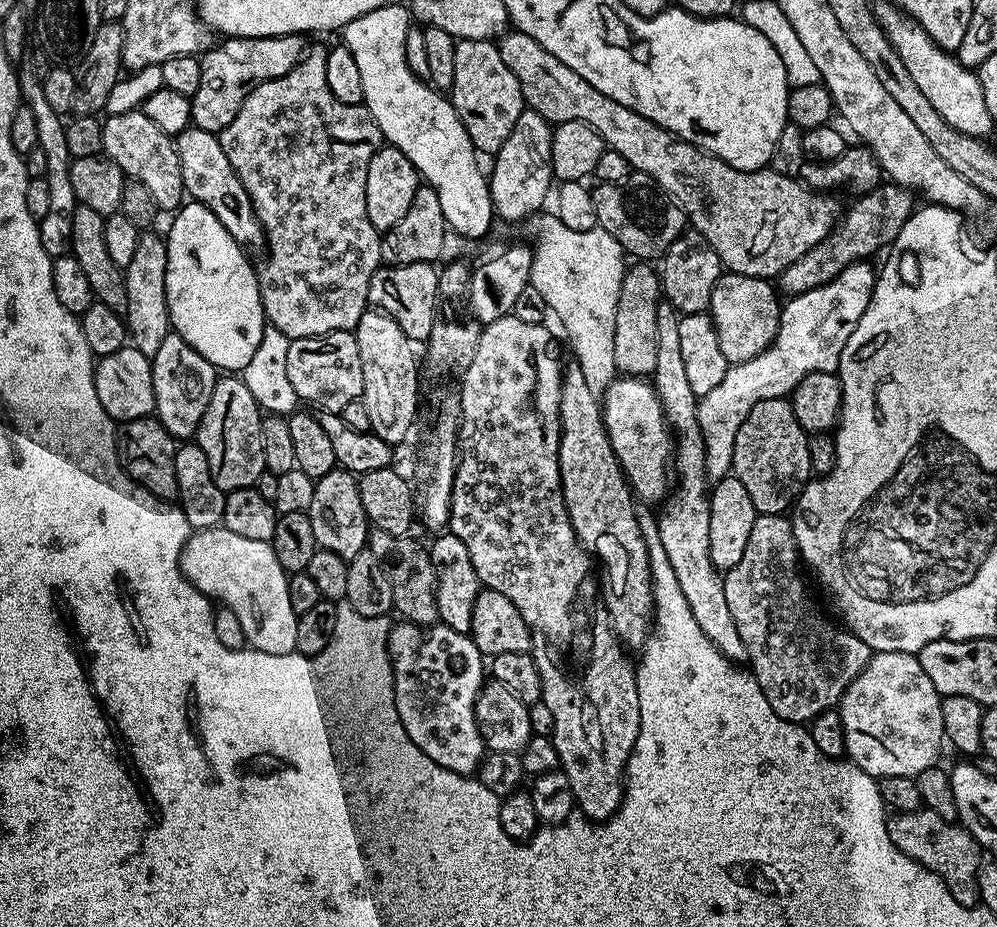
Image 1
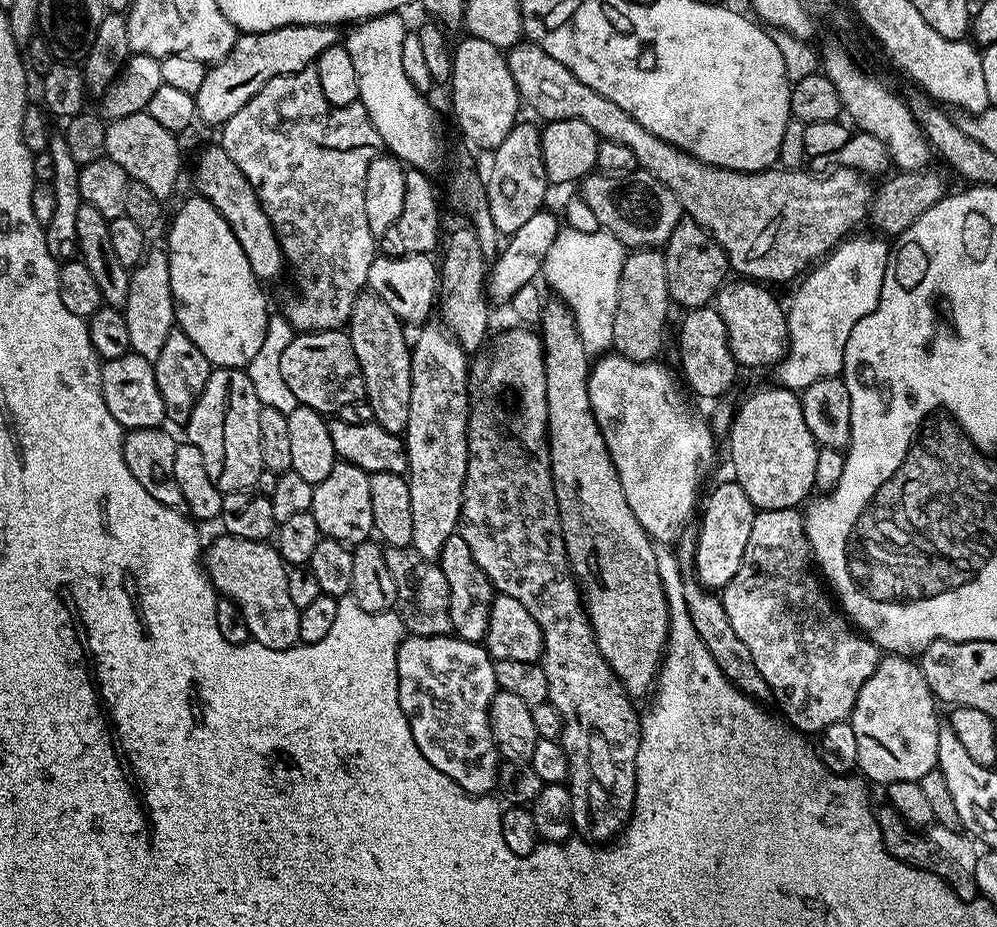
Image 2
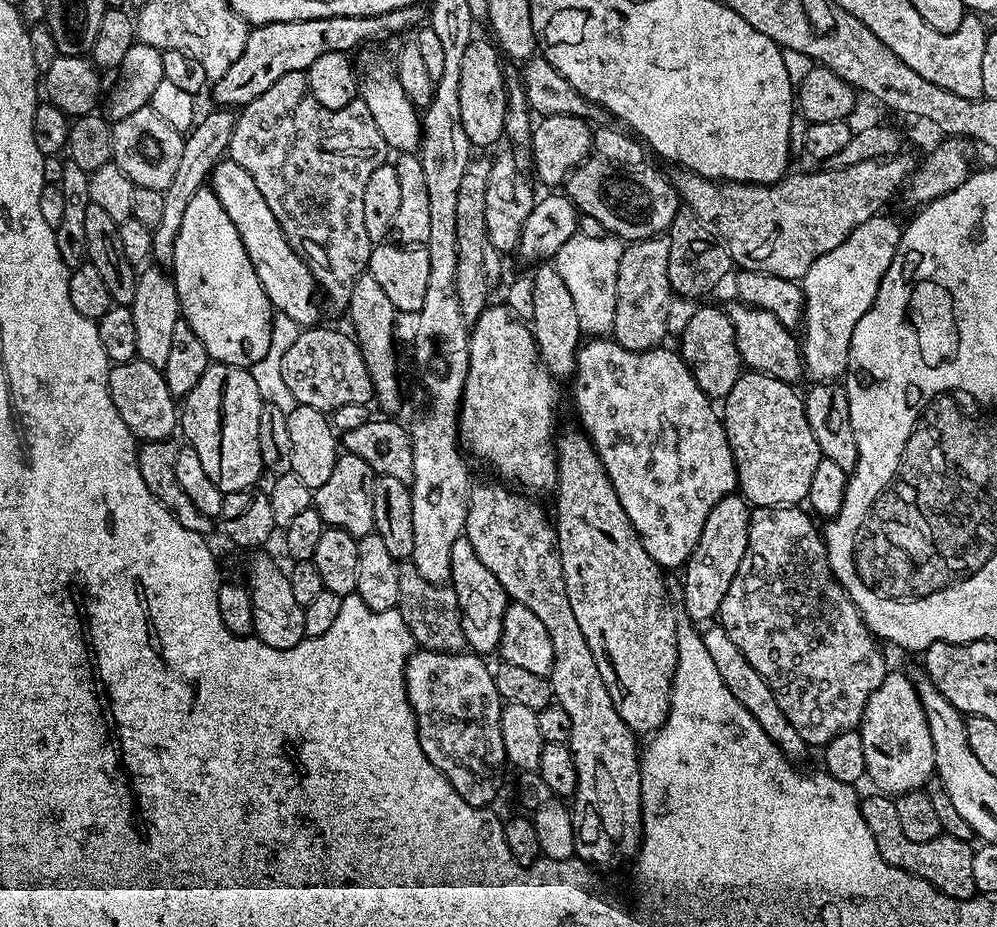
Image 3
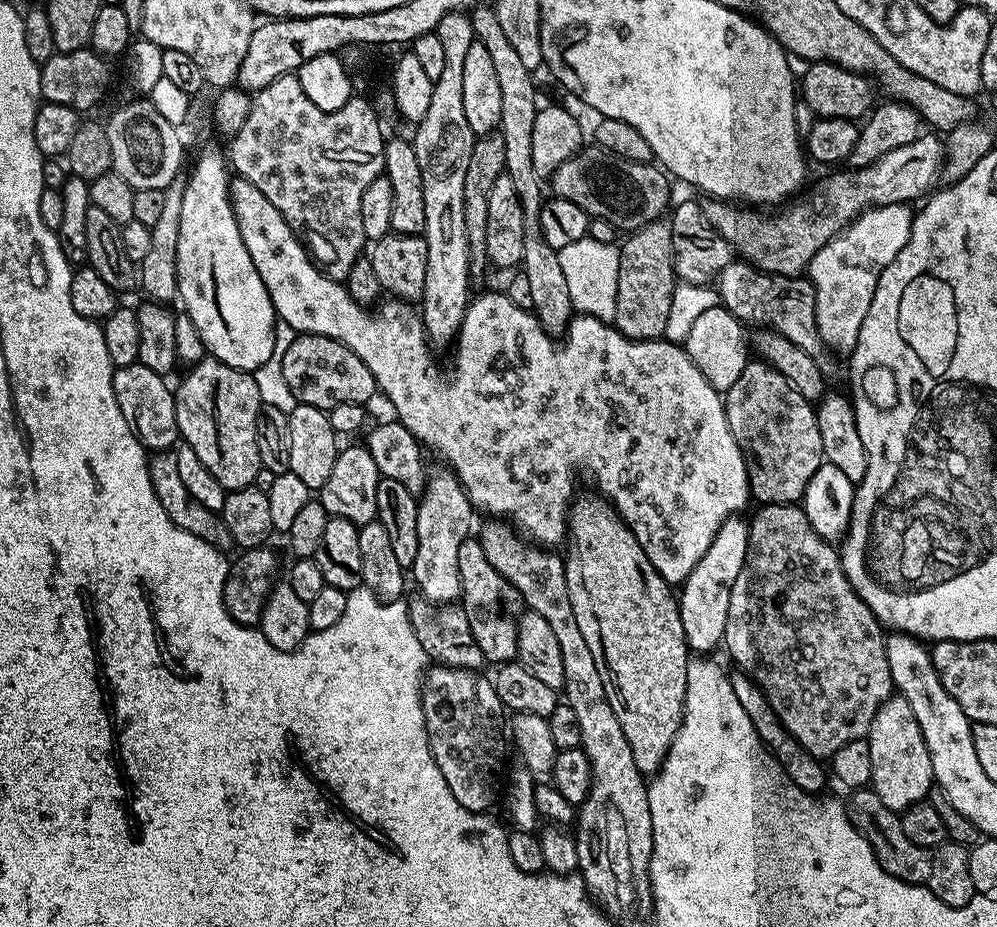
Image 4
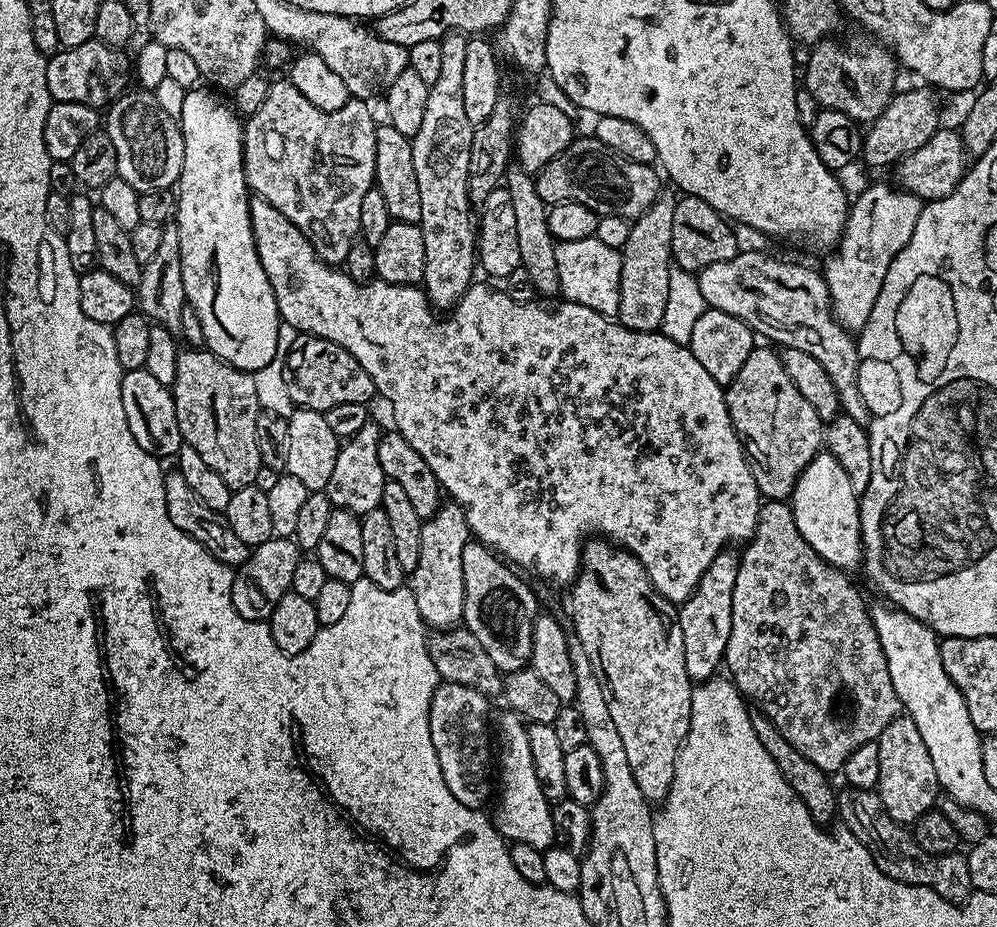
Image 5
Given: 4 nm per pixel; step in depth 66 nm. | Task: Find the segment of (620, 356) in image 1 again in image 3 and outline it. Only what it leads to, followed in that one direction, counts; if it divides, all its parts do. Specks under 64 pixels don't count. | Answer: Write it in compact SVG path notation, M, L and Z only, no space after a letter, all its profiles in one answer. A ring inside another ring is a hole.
M667 235L651 236L645 240L633 240L625 247L618 262L616 279L616 309L611 339L626 350L645 352L661 347L668 336L668 319L672 316L674 293L670 286L668 259L670 242Z

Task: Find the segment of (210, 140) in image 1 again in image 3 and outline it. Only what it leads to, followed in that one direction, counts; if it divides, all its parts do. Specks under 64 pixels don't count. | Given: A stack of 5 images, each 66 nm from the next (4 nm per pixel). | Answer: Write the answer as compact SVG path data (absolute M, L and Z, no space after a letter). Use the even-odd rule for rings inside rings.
M225 158L212 169L210 187L218 202L222 202L230 222L234 222L234 230L238 230L238 238L242 238L242 246L254 266L254 274L258 274L258 282L262 282L262 290L273 309L286 314L301 326L319 325L320 304L316 301L316 279L312 277L312 271L304 259L294 251L290 242L286 242L286 234L282 234L282 226L278 226L278 218L274 218L254 178L250 178L250 174L246 174L238 162Z

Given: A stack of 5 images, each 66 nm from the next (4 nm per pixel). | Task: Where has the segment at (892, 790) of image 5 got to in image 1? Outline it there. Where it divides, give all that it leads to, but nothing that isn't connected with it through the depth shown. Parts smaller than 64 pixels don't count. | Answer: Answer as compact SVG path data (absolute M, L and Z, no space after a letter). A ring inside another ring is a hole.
M878 652L850 682L840 699L838 711L842 730L846 730L847 759L866 774L910 776L915 778L922 770L937 767L940 747L945 747L942 726L942 697L922 670L919 655L911 652Z

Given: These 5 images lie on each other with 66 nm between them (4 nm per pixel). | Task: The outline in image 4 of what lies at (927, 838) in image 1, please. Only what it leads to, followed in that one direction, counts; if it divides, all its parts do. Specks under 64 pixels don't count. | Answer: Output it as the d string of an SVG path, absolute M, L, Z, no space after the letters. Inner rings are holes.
M871 787L855 789L849 796L852 797L847 797L846 807L850 822L868 839L886 874L905 880L917 888L928 888L933 896L955 908L965 908L972 897L977 895L974 882L970 878L969 849L965 845L949 842L938 848L914 846L914 842L910 842L906 834L902 834L900 816L891 812L886 802L882 802L882 798L878 798Z

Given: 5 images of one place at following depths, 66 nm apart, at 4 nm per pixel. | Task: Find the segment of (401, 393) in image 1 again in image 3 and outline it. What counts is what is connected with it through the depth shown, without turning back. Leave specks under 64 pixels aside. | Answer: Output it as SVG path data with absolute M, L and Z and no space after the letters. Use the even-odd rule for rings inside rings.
M364 271L354 282L354 290L350 290L350 302L346 315L352 319L351 335L360 348L362 358L366 362L366 370L370 374L372 395L375 403L385 408L385 413L392 414L400 404L400 364L396 361L396 319L398 313L394 302L390 302L386 290L367 271Z

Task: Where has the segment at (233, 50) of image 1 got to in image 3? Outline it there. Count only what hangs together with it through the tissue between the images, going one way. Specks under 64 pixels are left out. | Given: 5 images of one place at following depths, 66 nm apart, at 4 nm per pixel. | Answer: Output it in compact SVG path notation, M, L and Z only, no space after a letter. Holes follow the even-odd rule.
M414 2L410 6L390 10L380 16L331 16L253 27L238 62L234 62L234 66L230 66L230 70L226 70L222 78L215 80L210 93L217 100L217 105L229 110L239 109L258 98L258 94L266 94L266 90L270 90L270 86L274 86L278 78L295 72L307 73L314 58L322 58L322 54L351 53L351 48L360 48L370 40L384 40L387 36L396 36L399 32L406 31L407 28L415 29L421 20L422 8L420 12L419 3Z

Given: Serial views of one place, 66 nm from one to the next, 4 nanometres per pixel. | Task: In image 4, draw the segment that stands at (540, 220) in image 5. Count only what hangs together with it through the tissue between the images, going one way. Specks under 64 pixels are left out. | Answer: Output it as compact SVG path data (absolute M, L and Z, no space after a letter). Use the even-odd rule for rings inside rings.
M477 3L469 9L471 26L475 32L477 43L484 45L493 61L494 71L497 72L498 86L501 87L501 117L498 134L504 140L505 175L514 182L514 190L518 190L518 202L522 202L522 226L524 227L524 241L522 242L522 275L530 286L532 299L531 311L536 313L542 330L546 330L553 338L563 337L568 330L574 309L570 302L570 285L566 283L566 274L562 271L562 262L557 249L546 242L540 233L540 196L541 177L534 170L531 157L531 135L534 128L534 118L540 109L540 101L536 96L536 86L530 68L523 65L522 58L514 51L514 46L506 39L506 34L499 25L495 7L493 5Z

